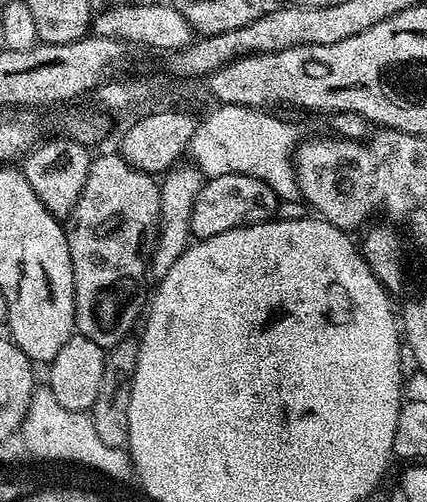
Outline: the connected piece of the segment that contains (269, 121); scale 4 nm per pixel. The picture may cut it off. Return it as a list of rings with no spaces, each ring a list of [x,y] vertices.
[[[221,103],[212,106],[207,116],[199,119],[199,128],[193,133],[189,159],[207,179],[225,173],[245,173],[257,177],[273,189],[280,200],[300,198],[295,180],[293,156],[300,146],[299,131],[291,123],[278,119],[275,113],[263,109]]]

